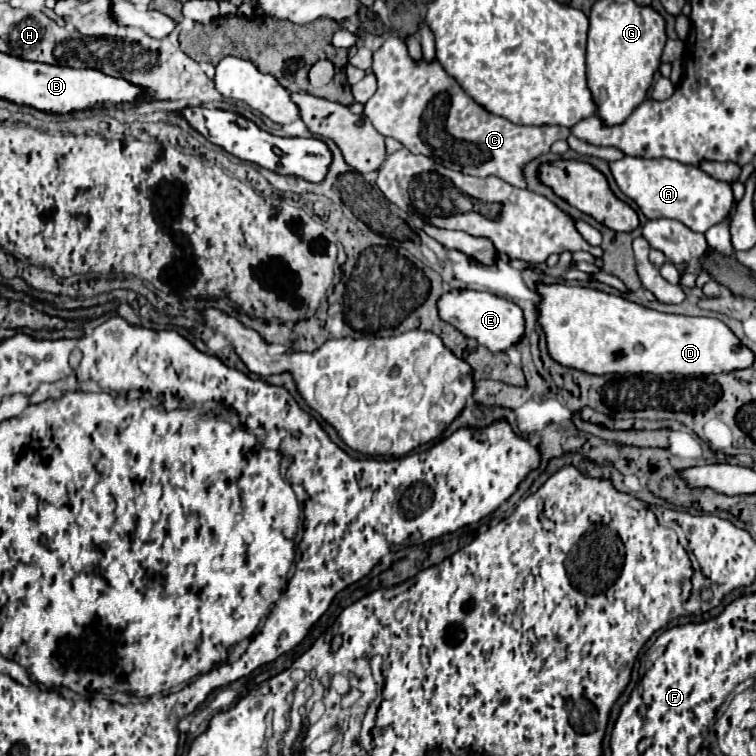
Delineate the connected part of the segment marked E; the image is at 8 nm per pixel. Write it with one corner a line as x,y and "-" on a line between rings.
470,288
444,292
438,298
438,314
444,322
452,324
468,338
478,340
482,346
486,346
492,352
508,350
524,334
524,316
522,316
520,306
516,306
514,302
510,302
506,298
494,296
490,292
478,292
478,290
470,290

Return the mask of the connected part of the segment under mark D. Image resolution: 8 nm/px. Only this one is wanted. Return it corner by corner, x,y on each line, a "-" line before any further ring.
562,282
536,286
538,304
536,322
546,334
548,354
562,366
582,370
586,374
684,374
684,376
704,376
716,374
720,370
748,368
754,362
752,352
740,344
732,330
716,318
692,318
682,314
664,314
642,304
636,304
620,294
608,294
596,288
568,286

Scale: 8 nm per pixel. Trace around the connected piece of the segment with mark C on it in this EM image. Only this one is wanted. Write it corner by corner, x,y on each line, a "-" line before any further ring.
390,36
384,42
384,46
374,52
372,72
378,78
378,90
364,104
366,118
370,118
370,122
382,136
392,136
398,142
402,142
404,148
408,148
410,152
424,154
424,156
432,158
434,162
438,162
440,166
446,166
450,170
458,170
458,172
464,172
470,176
490,176
492,174
518,188
526,188
524,166
530,160
550,152
552,144
558,138
566,140
570,136
570,128
564,128
564,126
528,126
526,128
520,124
512,124
510,120
506,120
502,116
490,114
486,108
476,104
450,74
446,74
444,66
438,62
438,58
414,60
408,54
408,48
406,48
406,42
402,36

